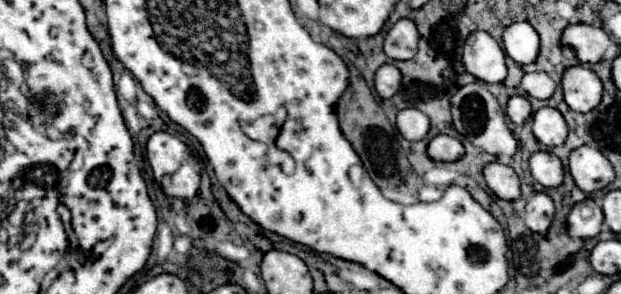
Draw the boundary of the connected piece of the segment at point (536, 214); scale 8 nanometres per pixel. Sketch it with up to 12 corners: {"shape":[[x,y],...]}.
{"shape":[[536,193],[526,203],[524,223],[546,233],[554,219],[554,201]]}

